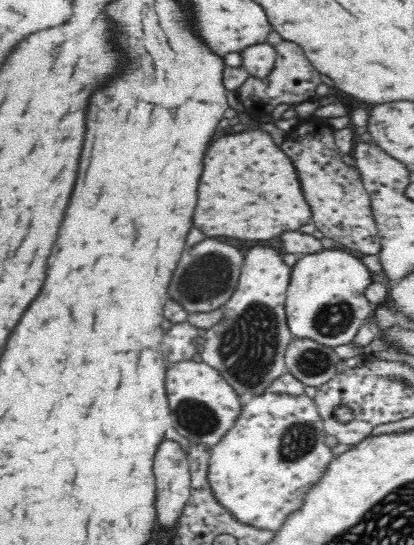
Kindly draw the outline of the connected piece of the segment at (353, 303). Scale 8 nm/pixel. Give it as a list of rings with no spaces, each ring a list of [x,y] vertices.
[[[324,248],[316,254],[300,256],[291,267],[291,273],[284,306],[291,334],[314,340],[333,350],[350,344],[375,309],[364,295],[373,280],[361,256],[345,248]]]

